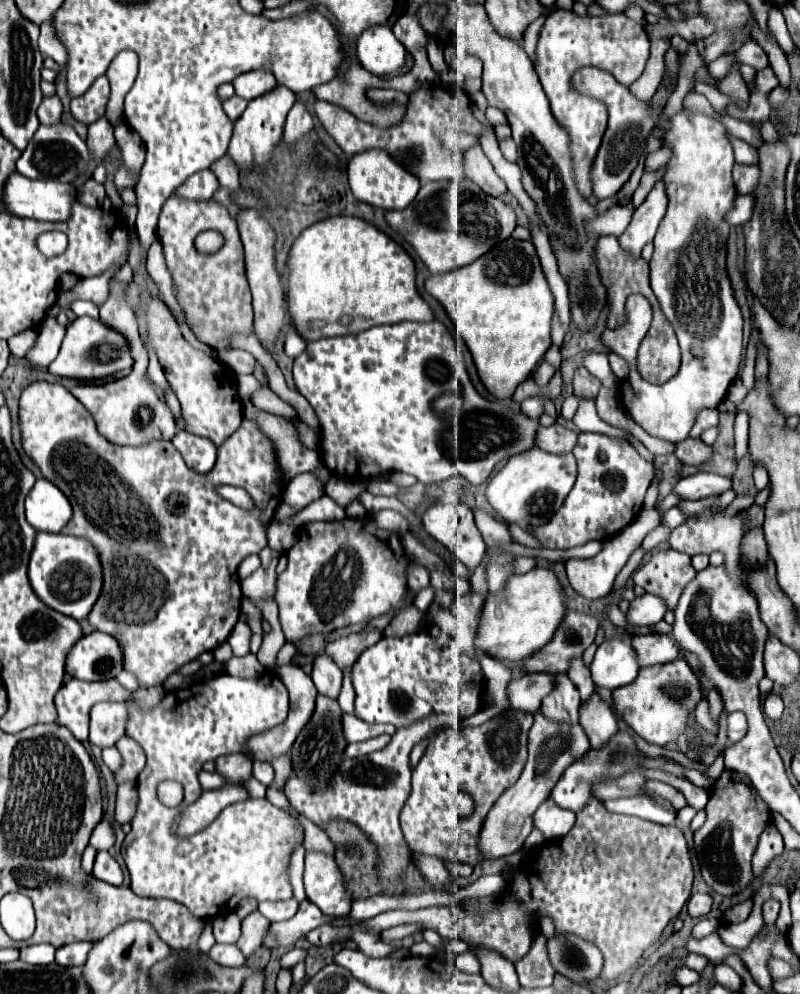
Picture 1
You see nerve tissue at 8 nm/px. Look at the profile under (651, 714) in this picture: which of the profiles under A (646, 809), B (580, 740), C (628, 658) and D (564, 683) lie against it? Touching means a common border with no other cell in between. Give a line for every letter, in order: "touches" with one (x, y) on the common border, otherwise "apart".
A: apart
B: apart
C: touches (629, 683)
D: apart

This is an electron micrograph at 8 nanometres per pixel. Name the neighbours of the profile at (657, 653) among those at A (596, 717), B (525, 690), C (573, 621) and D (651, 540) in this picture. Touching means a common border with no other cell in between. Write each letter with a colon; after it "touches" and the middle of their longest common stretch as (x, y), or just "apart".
A: apart
B: apart
C: apart
D: apart

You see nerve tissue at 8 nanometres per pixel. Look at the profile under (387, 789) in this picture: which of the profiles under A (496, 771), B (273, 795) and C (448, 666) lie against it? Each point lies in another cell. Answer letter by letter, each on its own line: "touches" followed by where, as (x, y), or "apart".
A: touches (399, 815)
B: touches (286, 797)
C: touches (429, 715)

